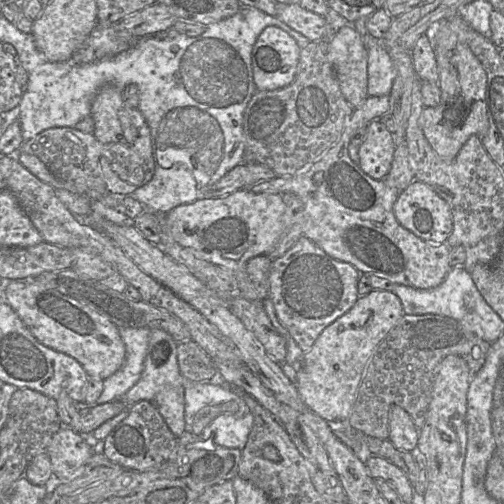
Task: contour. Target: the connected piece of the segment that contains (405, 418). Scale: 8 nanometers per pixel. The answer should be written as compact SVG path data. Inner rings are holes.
M393 405L389 412L388 440L395 448L414 452L419 438L419 430L411 416L400 406Z

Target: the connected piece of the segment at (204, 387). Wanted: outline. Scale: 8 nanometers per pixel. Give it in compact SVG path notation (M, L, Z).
M219 377L216 380L194 382L185 380L184 402L187 415L185 424L192 421L192 432L202 440L211 440L218 446L243 450L251 429L253 415L243 394L236 388L225 384Z

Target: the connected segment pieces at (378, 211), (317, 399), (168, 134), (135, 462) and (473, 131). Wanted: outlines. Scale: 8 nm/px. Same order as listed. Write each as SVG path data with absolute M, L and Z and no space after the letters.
M390 95L368 96L362 105L354 108L338 141L322 156L295 174L276 176L247 189L257 194L293 193L297 195L302 200L305 209L303 235L318 245L330 257L350 263L361 274L375 274L395 284L416 289L432 289L439 286L452 269L449 264L450 247L447 243L432 244L426 242L404 228L396 219L393 210L401 192L397 188L389 186L385 179L376 180L368 176L349 156L348 146L351 143L350 138L354 131L368 125L375 119L380 119L388 112L390 112Z
M373 289L327 326L297 365L295 386L305 405L329 423L347 423L373 352L403 314L394 292Z
M241 6L239 11L235 15L206 26L205 30L200 35L193 37L187 36L185 34L177 32L173 28L170 28L164 32L158 32L151 36L139 38L130 49L115 56L105 57L98 61L88 63L93 64L98 62L101 64L97 65L97 68L93 69L93 71L87 72L83 81L86 81L90 78L92 79L94 77L95 84L97 84L98 82L101 83L102 81L104 81L105 77L112 77L112 84L117 85L117 87L119 88L125 88L129 84L136 84L138 87L139 103L137 108L143 114L151 132L152 153L154 157L154 175L148 183L136 188L131 196L133 196L145 207L145 211L152 211L156 214L167 214L169 211L179 205L189 204L200 198L203 198L207 194L208 190L227 172L229 172L236 165L244 162L245 144L243 132L243 116L249 100L257 91L253 79L251 55L253 46L258 36L267 26L277 26L281 28L291 37L293 37L301 48L304 48L310 43L310 40L308 38L289 27L287 24L279 20L276 16L266 14L254 7Z
M149 401L130 405L128 416L105 438L103 455L125 470L147 471L167 461L178 438L170 431L156 406Z
M448 21L435 22L426 35L436 54L441 101L436 107L423 109L422 129L434 151L444 160L452 161L470 136L482 138L488 132L487 73L471 49L450 28Z

